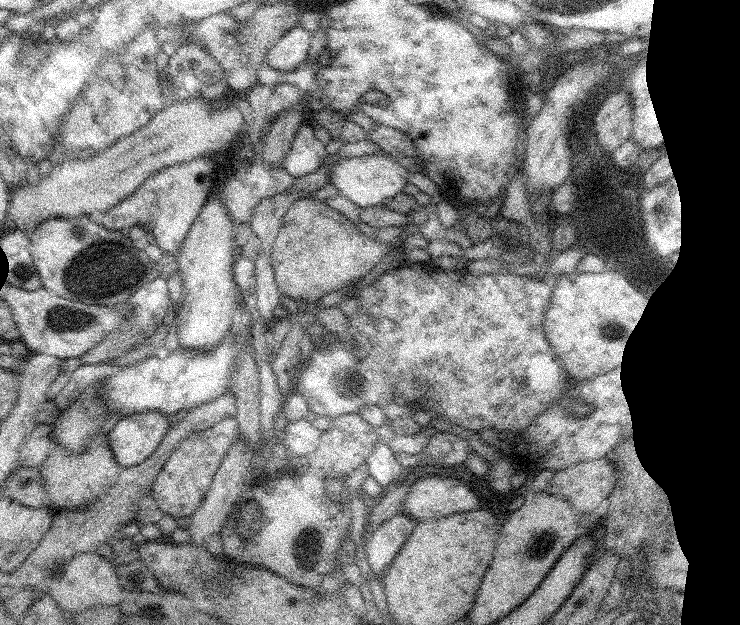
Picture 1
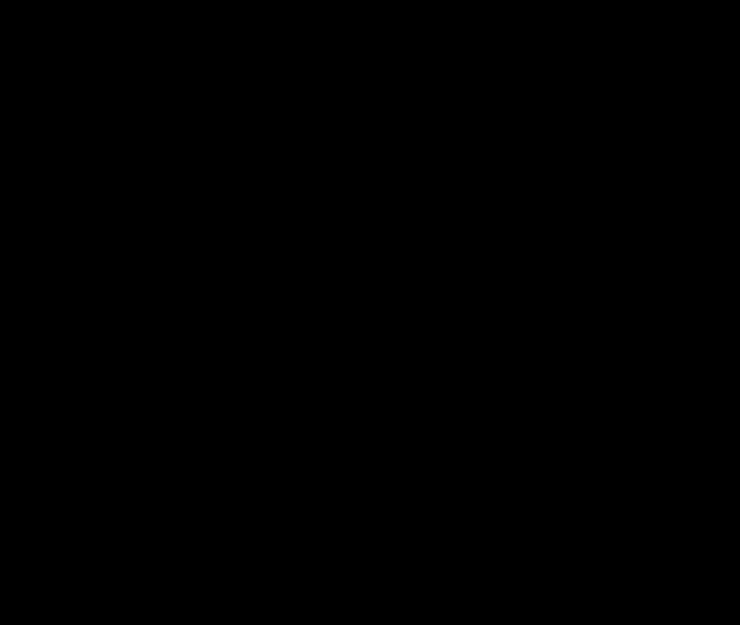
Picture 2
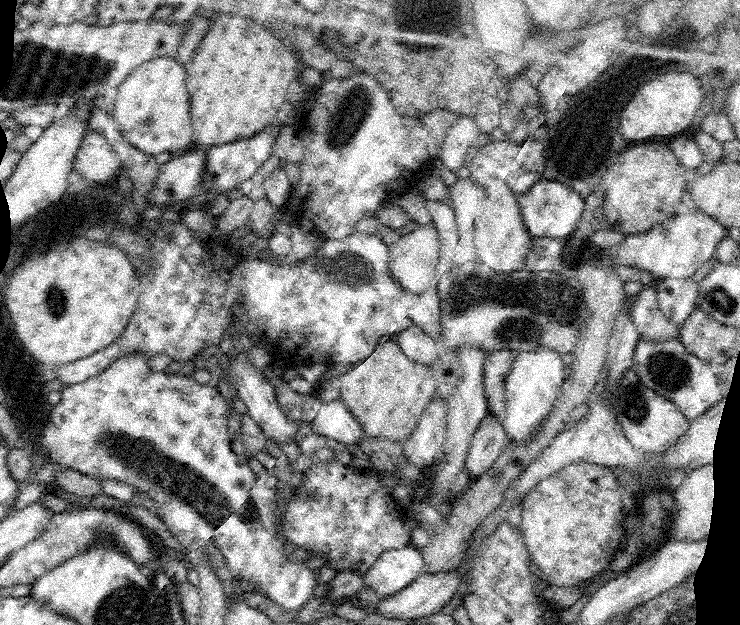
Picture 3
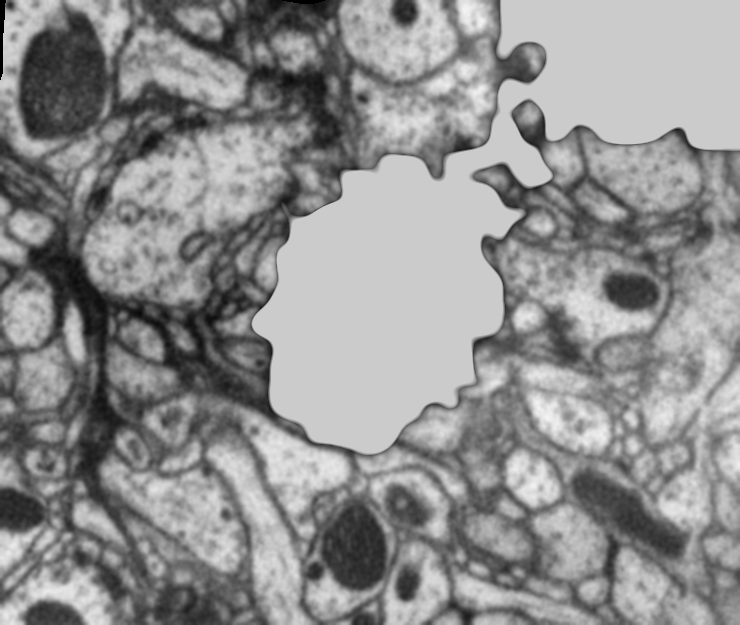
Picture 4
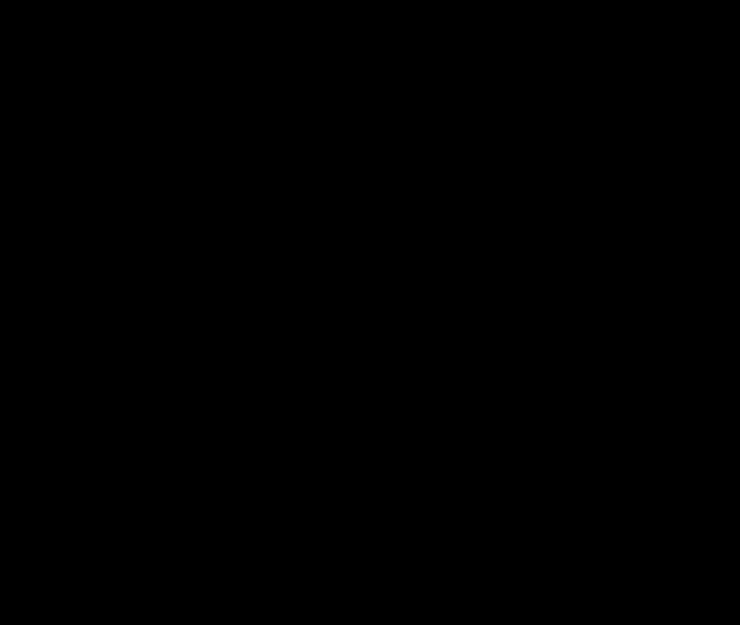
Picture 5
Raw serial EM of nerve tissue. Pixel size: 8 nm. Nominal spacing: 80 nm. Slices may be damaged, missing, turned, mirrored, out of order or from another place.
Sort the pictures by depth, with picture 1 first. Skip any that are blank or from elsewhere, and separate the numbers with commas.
1, 4, 3

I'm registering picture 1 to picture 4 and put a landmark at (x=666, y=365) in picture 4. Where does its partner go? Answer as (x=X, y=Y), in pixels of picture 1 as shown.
(x=234, y=572)

